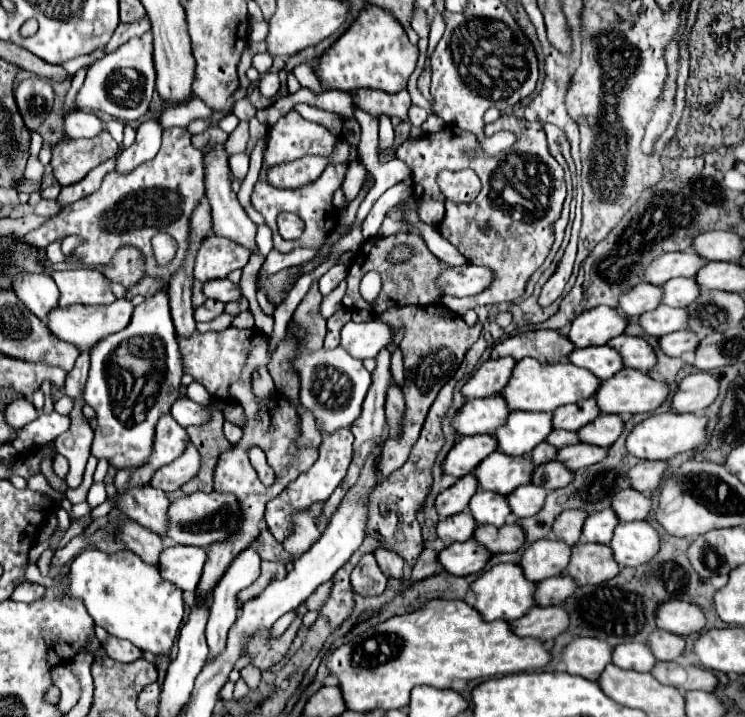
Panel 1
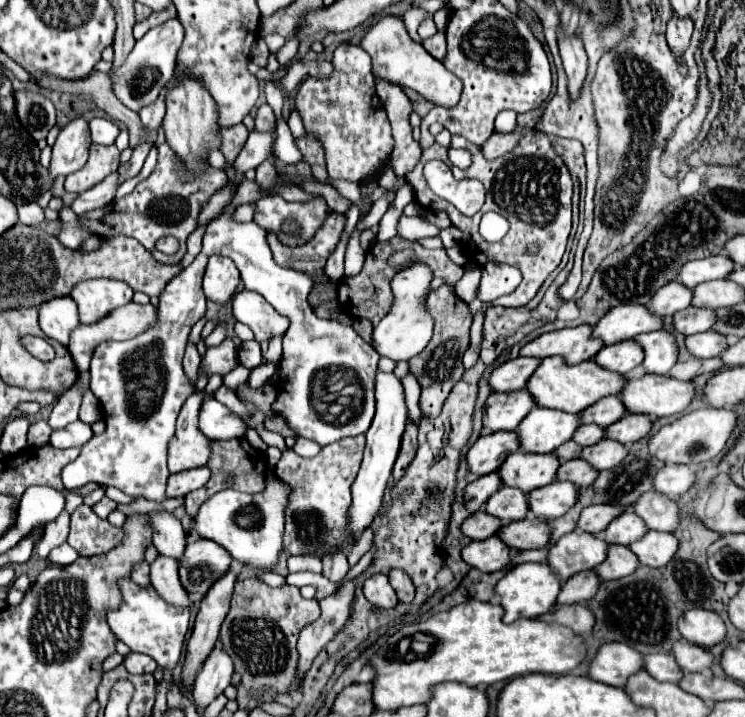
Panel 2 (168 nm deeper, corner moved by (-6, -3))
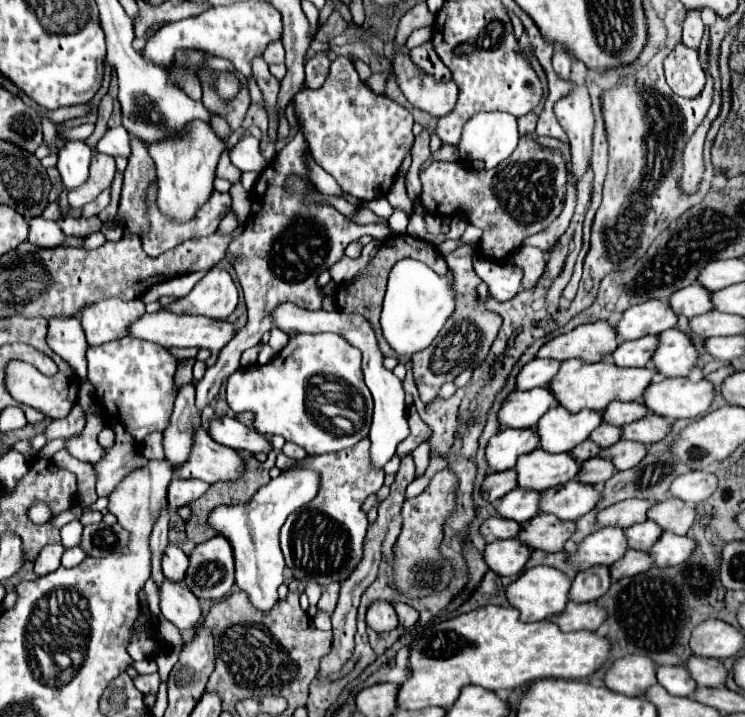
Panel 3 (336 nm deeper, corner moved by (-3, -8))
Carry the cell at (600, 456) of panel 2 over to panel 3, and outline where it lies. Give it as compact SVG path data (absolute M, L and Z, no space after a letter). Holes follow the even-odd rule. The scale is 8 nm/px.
M619 441L617 445L611 445L599 453L605 459L611 459L613 465L623 471L639 465L639 461L647 455L647 445L637 441Z

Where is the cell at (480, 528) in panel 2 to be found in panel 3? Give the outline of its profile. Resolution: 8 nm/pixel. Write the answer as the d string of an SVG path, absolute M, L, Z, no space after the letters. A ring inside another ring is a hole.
M491 517L487 519L483 525L481 525L481 533L487 537L487 535L493 535L497 539L511 539L511 537L517 537L519 535L519 529L521 525L511 521L511 519L505 519L505 517Z

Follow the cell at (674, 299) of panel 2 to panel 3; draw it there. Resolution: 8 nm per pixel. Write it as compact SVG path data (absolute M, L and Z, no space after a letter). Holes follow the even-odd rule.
M693 283L693 285L685 287L685 289L675 291L669 297L669 305L671 305L671 309L677 315L685 315L685 317L691 319L691 317L703 315L703 313L713 309L713 305L711 305L711 291L703 289L703 285Z

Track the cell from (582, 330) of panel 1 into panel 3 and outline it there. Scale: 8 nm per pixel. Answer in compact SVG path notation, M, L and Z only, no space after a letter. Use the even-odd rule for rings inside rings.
M645 301L641 305L627 309L615 329L621 341L629 341L645 335L659 335L675 325L677 325L677 315L671 313L671 307L667 303Z

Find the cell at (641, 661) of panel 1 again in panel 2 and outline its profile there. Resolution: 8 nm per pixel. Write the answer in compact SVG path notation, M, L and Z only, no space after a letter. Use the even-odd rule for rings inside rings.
M650 654L644 656L646 660L646 672L662 682L678 682L682 678L682 670L676 664L672 654Z

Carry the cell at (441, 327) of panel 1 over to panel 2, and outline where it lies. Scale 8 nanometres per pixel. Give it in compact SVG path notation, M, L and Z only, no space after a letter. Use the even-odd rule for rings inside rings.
M440 286L438 290L430 292L428 302L426 302L426 310L434 318L434 336L418 356L408 360L408 364L410 364L410 372L418 378L420 388L422 388L422 396L420 396L422 414L432 418L432 416L438 416L452 386L464 374L462 356L470 344L468 332L470 332L470 324L472 324L472 314L468 312L466 302L460 300L454 292L450 292L448 286Z

